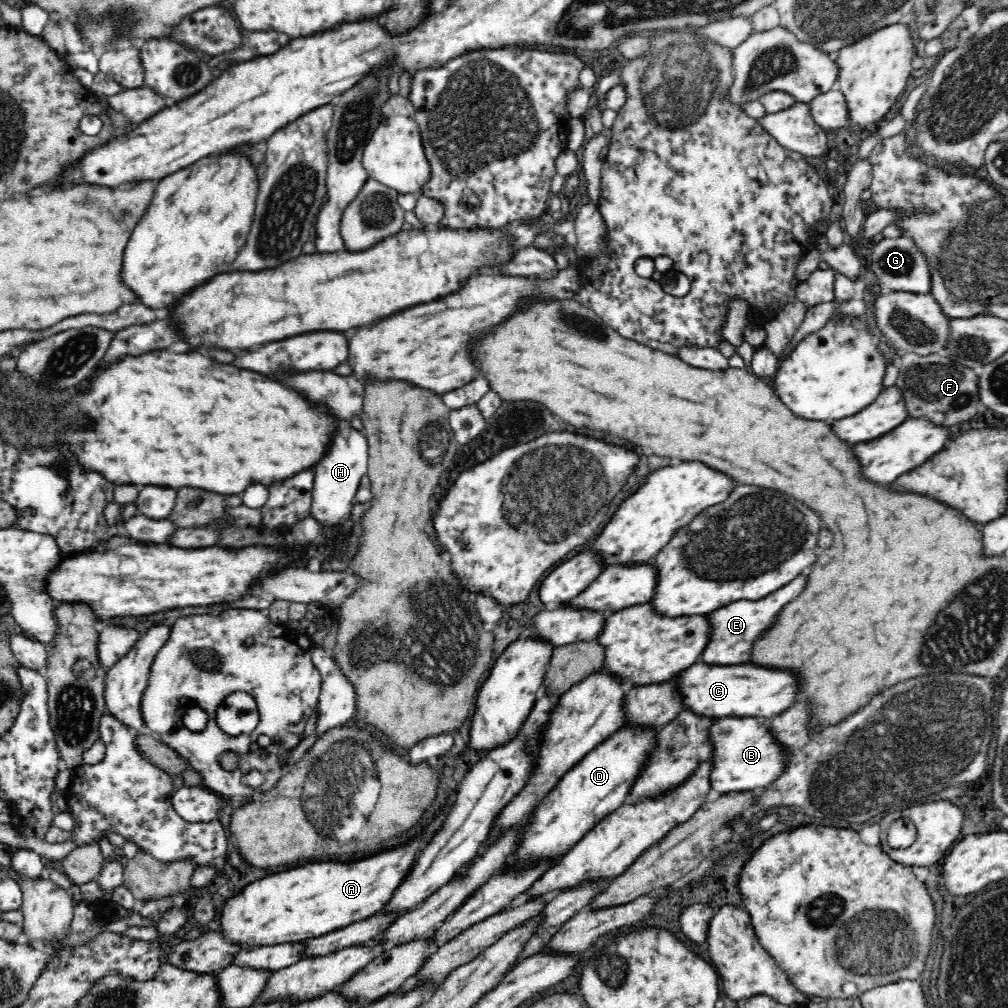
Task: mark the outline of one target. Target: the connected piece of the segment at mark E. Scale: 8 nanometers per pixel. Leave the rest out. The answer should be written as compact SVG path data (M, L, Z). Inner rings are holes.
M798 576L790 584L782 586L778 592L774 592L774 594L762 598L762 600L756 600L756 602L737 600L719 608L718 612L710 613L710 622L712 622L714 632L712 632L710 642L701 654L700 661L710 665L738 664L738 662L744 664L744 662L748 662L750 656L752 656L754 640L762 632L770 630L770 626L776 622L776 618L782 612L782 608L788 602L792 602L796 596L800 596L804 592L804 588L806 588L806 576Z

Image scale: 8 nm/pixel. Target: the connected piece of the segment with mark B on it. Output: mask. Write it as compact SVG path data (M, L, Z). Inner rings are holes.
M756 717L717 719L709 735L714 747L711 788L720 794L764 790L778 780L790 764L790 751Z

